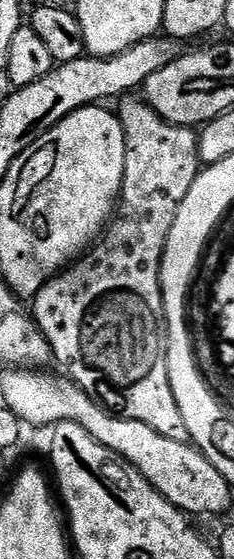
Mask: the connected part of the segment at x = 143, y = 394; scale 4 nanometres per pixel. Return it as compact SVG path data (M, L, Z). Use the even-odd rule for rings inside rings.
M128 94L118 101L117 115L123 123L123 133L125 134L125 174L123 175L123 191L119 194L117 201L117 211L106 229L105 235L84 255L74 261L66 270L57 276L51 277L46 286L33 298L33 319L43 332L43 337L47 340L47 345L51 348L51 355L54 363L60 364L62 371L70 379L82 386L87 392L94 394L108 409L119 410L125 420L136 420L145 422L145 426L153 426L157 434L165 438L173 438L173 442L188 442L187 427L185 418L181 416L181 406L177 406L177 398L173 392L173 386L169 382L169 366L167 365L167 341L169 333L167 321L169 319L168 309L163 302L163 283L161 282L161 266L163 265L163 251L169 238L169 230L173 230L173 222L177 218L177 210L181 210L181 202L189 194L193 182L201 171L201 161L199 159L199 138L196 129L182 124L170 124L167 120L161 119L157 113L151 109L146 99L135 94Z

